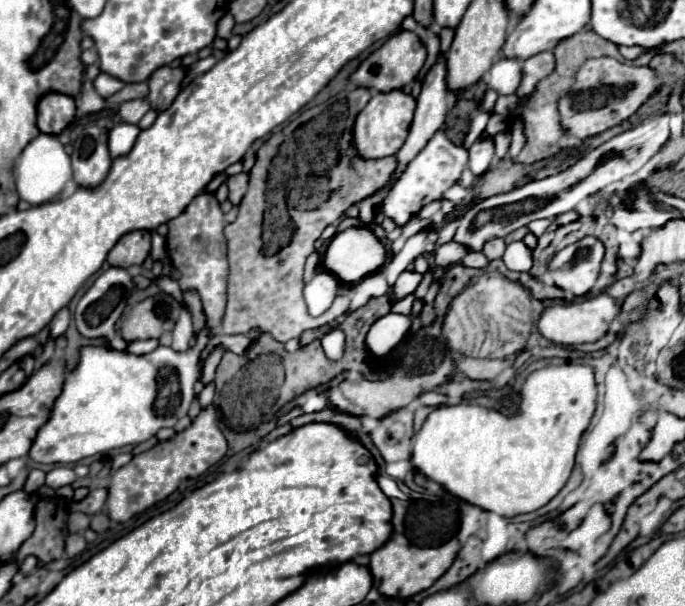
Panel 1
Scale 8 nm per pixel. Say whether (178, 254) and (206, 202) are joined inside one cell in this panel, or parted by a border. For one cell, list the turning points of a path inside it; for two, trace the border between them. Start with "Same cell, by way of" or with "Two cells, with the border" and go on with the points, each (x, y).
Same cell, by way of (191, 225)

